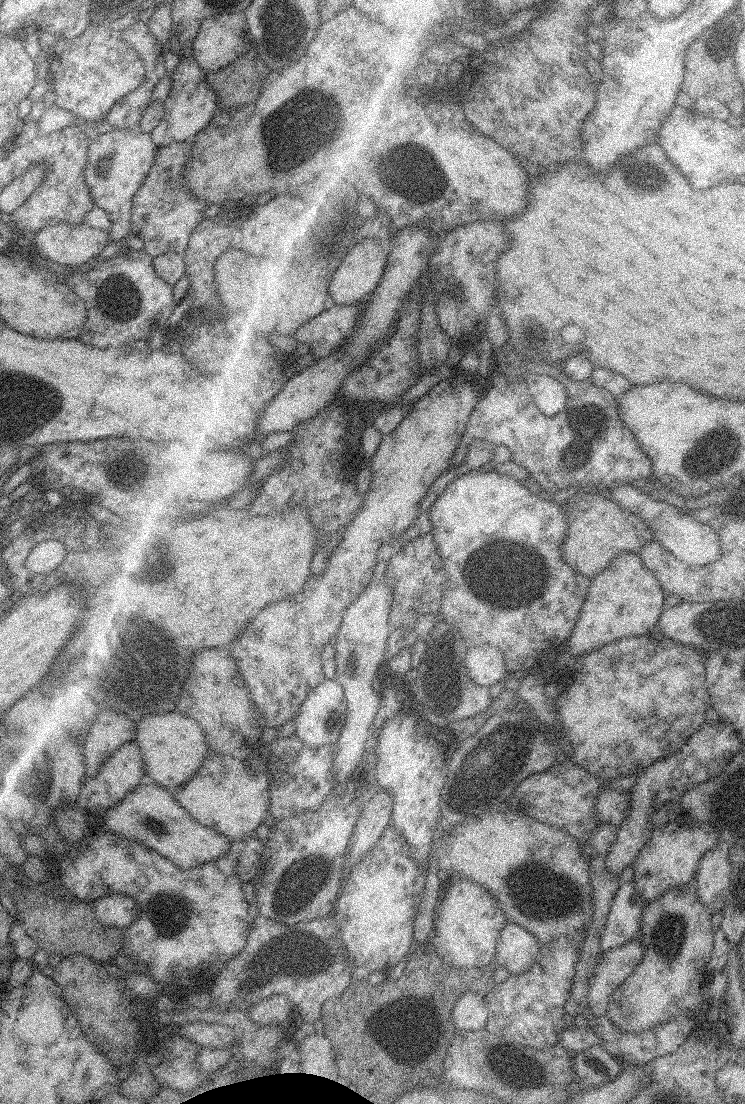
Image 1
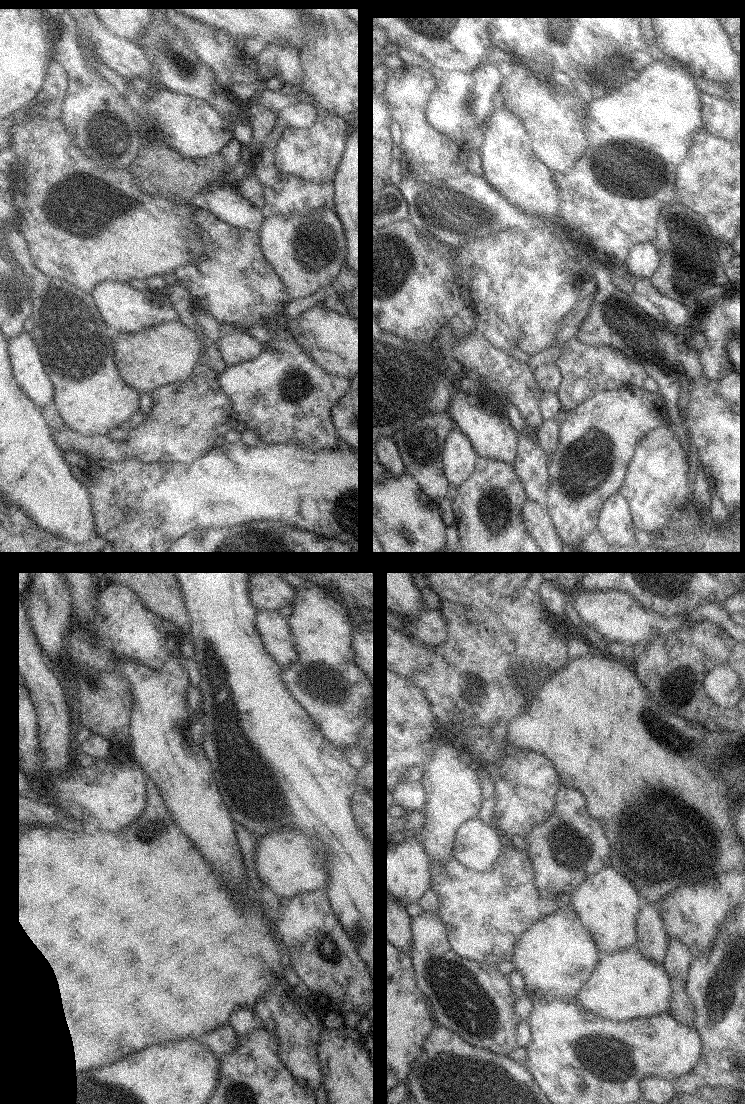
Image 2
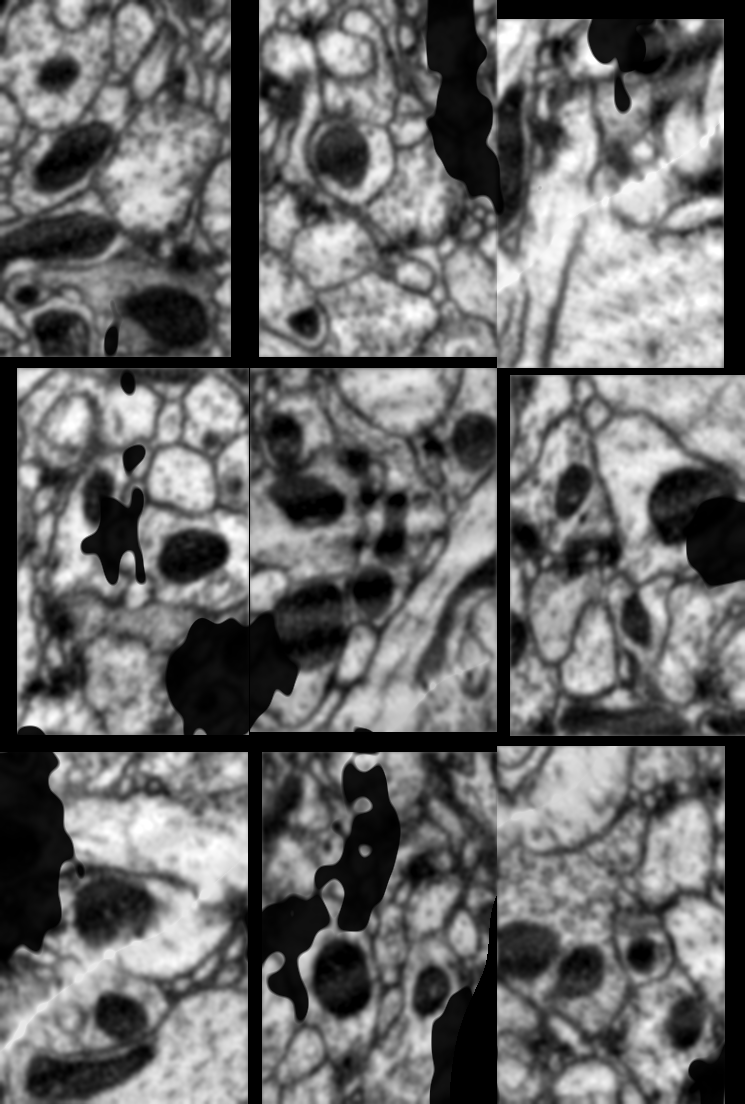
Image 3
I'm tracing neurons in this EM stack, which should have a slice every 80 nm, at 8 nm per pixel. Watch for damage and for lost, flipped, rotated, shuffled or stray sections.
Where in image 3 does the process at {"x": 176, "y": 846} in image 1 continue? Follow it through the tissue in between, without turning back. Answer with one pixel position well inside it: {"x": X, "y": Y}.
{"x": 176, "y": 476}

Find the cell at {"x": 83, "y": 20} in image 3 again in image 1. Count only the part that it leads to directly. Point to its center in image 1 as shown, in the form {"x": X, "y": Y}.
{"x": 323, "y": 718}

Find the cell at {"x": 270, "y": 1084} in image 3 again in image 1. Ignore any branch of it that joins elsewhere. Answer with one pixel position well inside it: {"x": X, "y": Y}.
{"x": 469, "y": 1014}

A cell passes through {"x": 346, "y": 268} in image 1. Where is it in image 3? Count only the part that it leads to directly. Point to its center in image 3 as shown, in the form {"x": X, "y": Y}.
{"x": 362, "y": 642}

